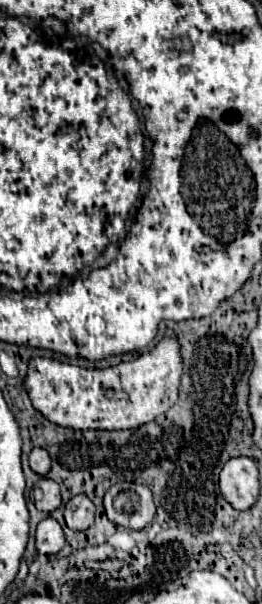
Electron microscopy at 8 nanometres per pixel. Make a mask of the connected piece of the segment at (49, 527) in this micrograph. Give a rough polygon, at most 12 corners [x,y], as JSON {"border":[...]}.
{"border":[[39,522],[35,540],[39,554],[57,554],[65,544],[59,522]]}

